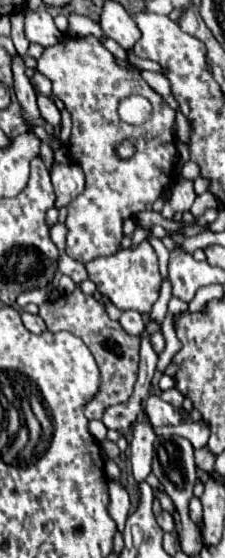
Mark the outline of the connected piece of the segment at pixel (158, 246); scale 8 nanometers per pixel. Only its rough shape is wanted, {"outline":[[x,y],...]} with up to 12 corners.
{"outline":[[149,236],[148,241],[159,258],[159,271],[168,279],[169,250],[161,240]]}

